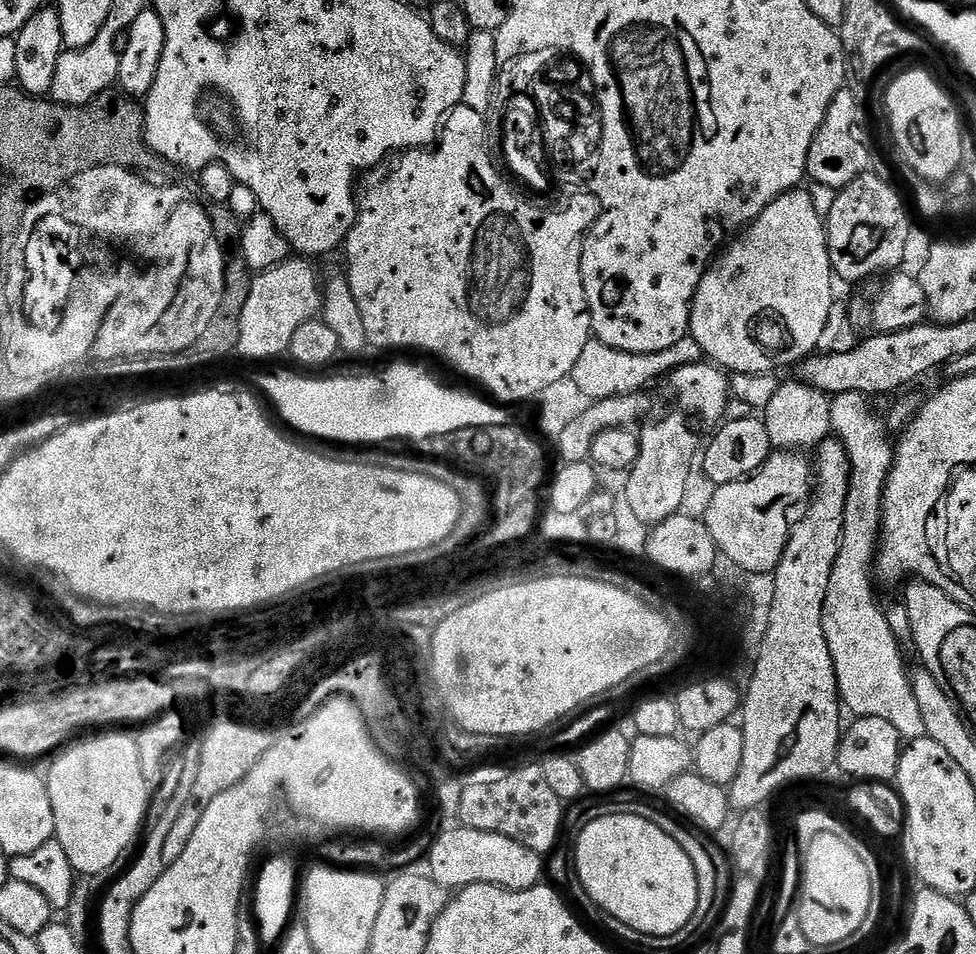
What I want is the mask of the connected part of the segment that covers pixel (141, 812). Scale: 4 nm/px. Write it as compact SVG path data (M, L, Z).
M131 735L129 737L96 736L93 740L84 740L81 744L75 744L71 745L73 748L69 752L61 751L55 757L57 760L53 762L52 769L46 772L50 806L54 806L54 826L56 827L54 838L62 842L62 850L66 850L66 855L70 858L70 866L74 866L77 874L96 878L99 872L110 871L119 862L120 855L132 843L133 845L137 843L145 827L146 817L149 815L150 787L142 776L138 746Z

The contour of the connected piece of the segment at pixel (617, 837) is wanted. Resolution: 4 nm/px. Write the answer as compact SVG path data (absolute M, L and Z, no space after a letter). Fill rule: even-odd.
M615 812L613 816L603 816L594 822L585 824L581 832L575 837L575 840L576 856L574 855L574 867L576 875L582 882L586 894L594 901L599 911L618 918L618 922L625 924L628 929L633 928L647 936L669 936L678 930L688 928L695 921L696 911L698 910L698 878L694 874L694 865L691 864L690 858L686 858L686 850L682 850L682 846L678 846L678 842L674 842L674 838L670 838L670 834L666 834L666 830L654 826L654 822L650 822L641 816Z

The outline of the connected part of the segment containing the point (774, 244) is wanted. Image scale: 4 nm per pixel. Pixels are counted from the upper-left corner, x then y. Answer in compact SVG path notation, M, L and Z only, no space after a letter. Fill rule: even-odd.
M793 190L782 194L774 202L770 202L770 206L766 206L766 210L762 210L760 217L752 221L747 228L743 229L727 245L727 248L729 247L728 252L721 251L713 259L712 263L708 266L707 272L704 273L702 282L698 282L698 290L694 294L692 309L690 310L689 333L693 340L700 345L703 355L711 363L727 370L729 373L762 374L765 372L776 374L780 372L779 368L788 368L791 364L792 367L799 365L800 361L804 360L807 356L813 355L820 347L822 330L826 330L826 318L830 318L830 306L834 299L834 293L832 293L834 273L832 271L832 263L830 262L830 254L828 253L828 230L825 217L822 215L821 209L820 212L816 209L815 198L810 193L804 191Z

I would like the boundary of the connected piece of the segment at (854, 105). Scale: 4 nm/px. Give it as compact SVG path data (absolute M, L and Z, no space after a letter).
M845 90L830 102L830 110L826 110L826 118L822 118L822 126L818 134L814 134L814 142L810 142L809 181L813 180L824 188L839 190L854 182L854 178L858 178L863 172L869 171L873 156L868 149L868 116L864 113L859 98L861 97L855 91Z

